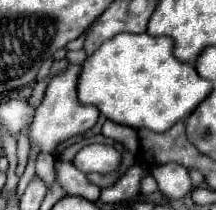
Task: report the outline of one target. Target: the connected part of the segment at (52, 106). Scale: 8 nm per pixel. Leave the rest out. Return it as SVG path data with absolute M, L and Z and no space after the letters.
M70 64L66 68L66 72L54 76L46 88L46 96L42 100L42 104L36 108L36 116L34 116L34 122L30 124L28 128L28 138L30 138L30 146L38 148L40 154L56 154L58 146L78 134L84 134L88 132L100 112L98 108L92 108L92 106L80 106L78 104L78 98L76 98L76 82L78 82L78 72L80 72L80 66L76 64Z

